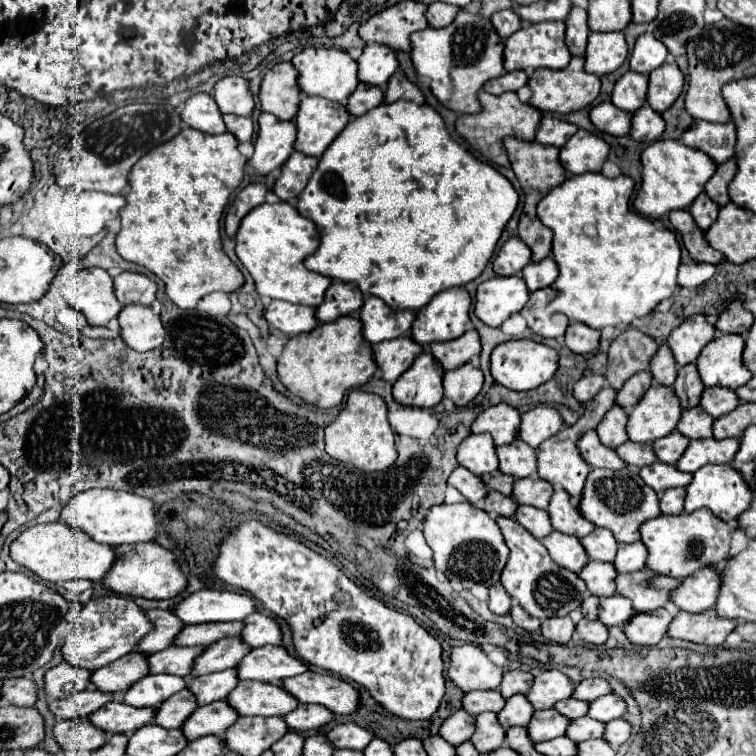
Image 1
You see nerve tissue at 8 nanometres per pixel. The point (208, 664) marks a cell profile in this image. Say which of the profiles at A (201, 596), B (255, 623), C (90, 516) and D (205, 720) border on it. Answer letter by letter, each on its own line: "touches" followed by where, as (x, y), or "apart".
A: apart
B: touches (243, 642)
C: apart
D: apart

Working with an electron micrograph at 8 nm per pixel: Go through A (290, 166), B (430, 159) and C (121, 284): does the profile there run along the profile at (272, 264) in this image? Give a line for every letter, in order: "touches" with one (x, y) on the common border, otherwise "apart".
A: touches (288, 202)
B: touches (316, 249)
C: apart

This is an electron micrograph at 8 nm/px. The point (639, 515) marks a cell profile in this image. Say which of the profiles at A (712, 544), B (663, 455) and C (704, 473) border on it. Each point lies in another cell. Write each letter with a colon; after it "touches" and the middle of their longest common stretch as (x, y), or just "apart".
A: touches (644, 522)
B: apart
C: apart

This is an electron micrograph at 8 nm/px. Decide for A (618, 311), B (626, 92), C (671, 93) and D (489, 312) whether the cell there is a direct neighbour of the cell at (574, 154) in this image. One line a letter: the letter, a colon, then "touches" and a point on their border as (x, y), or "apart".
A: touches (587, 172)
B: apart
C: apart
D: apart

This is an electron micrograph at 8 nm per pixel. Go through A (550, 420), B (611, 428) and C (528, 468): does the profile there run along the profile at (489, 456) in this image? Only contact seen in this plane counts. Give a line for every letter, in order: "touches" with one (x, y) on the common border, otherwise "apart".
A: apart
B: apart
C: touches (497, 457)

